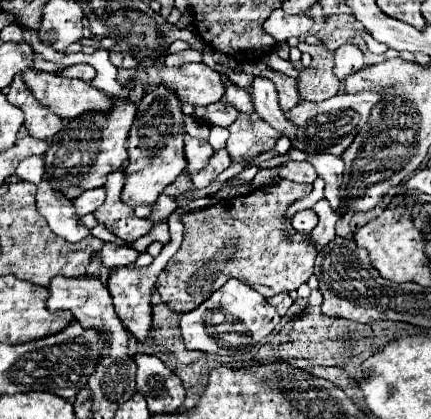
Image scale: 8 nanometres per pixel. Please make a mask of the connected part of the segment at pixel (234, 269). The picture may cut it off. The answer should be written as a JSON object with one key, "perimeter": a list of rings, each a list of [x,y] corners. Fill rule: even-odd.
{"perimeter":[[[279,179],[263,189],[233,197],[227,205],[211,205],[185,213],[181,217],[185,227],[183,243],[155,285],[161,299],[173,311],[185,313],[201,305],[231,277],[247,283],[263,297],[297,289],[313,275],[317,249],[307,239],[293,243],[285,237],[285,231],[291,233],[291,227],[283,225],[283,213],[289,203],[309,195],[312,189],[312,184]]]}

